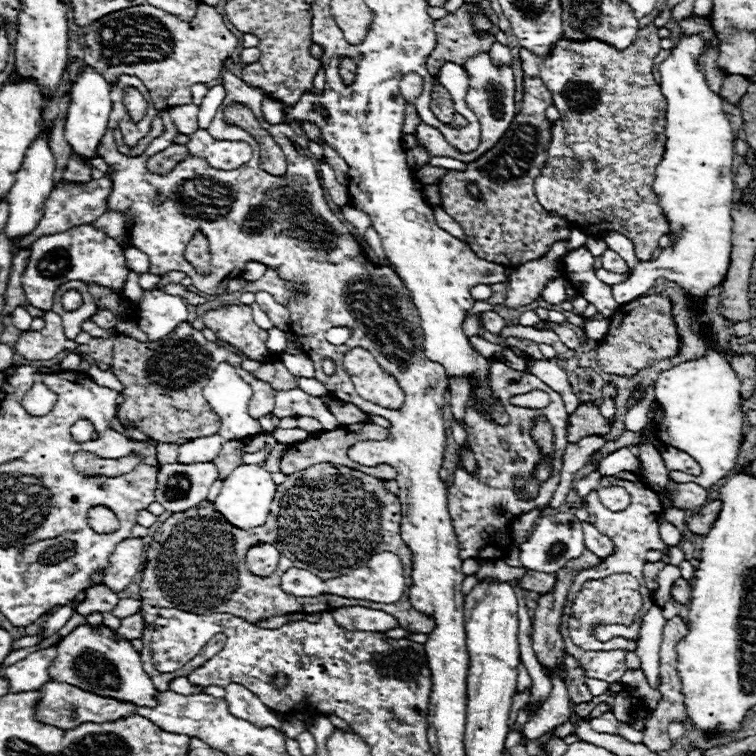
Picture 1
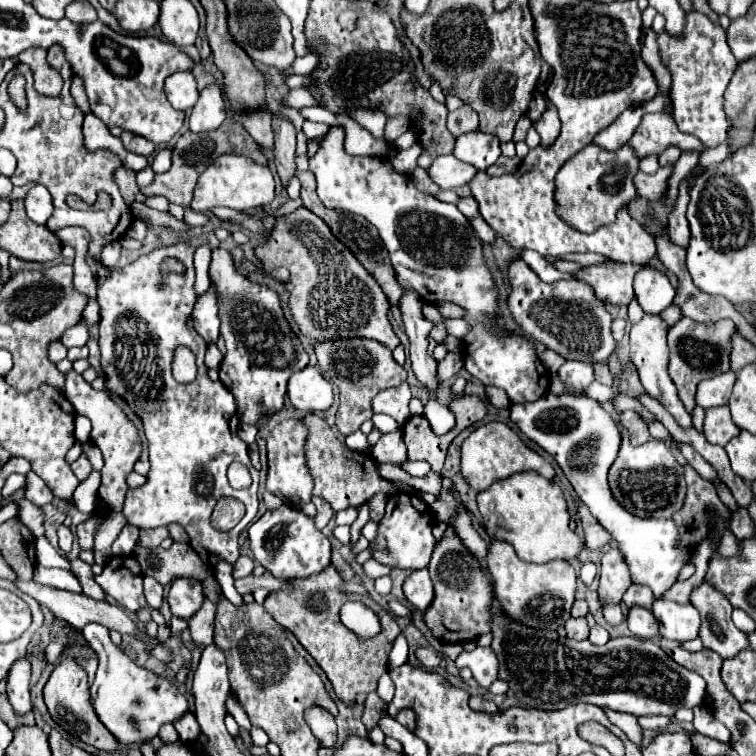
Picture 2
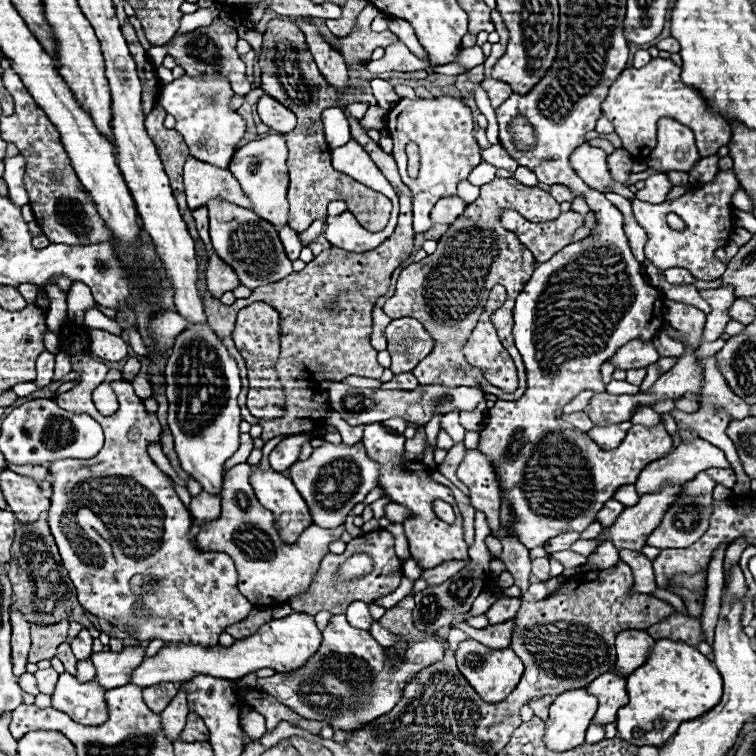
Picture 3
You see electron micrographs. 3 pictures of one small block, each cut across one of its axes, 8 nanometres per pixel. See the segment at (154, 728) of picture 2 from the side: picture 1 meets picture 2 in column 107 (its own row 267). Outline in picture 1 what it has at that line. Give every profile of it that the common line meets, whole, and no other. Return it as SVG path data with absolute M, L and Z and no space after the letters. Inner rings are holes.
M680 34L678 44L670 50L670 56L658 66L660 72L660 86L662 94L668 102L668 112L666 112L666 154L656 168L656 180L654 180L654 190L656 196L660 198L660 206L664 206L668 224L670 224L670 234L674 236L672 250L664 250L656 260L641 262L635 256L633 243L623 234L618 232L608 232L603 235L603 240L608 248L617 252L628 265L628 280L614 284L612 286L612 296L618 304L628 304L636 300L638 296L644 296L646 290L656 282L656 278L666 278L672 282L678 282L682 288L690 290L696 296L706 294L706 290L712 290L720 284L724 278L728 264L730 264L730 248L732 248L732 194L734 194L734 180L732 180L732 160L734 160L734 134L730 128L730 122L722 110L722 98L714 94L708 88L704 72L698 68L698 58L704 54L706 42L698 34L686 36Z

